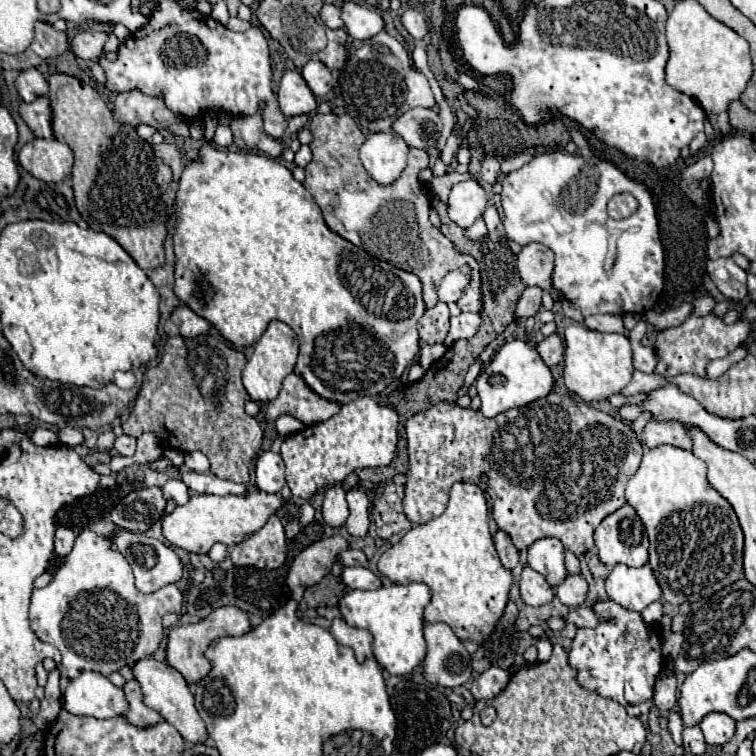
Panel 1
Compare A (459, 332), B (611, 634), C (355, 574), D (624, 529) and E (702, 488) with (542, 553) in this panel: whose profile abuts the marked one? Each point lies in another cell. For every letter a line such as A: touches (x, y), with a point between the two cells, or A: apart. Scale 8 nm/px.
A: apart
B: apart
C: apart
D: apart
E: apart

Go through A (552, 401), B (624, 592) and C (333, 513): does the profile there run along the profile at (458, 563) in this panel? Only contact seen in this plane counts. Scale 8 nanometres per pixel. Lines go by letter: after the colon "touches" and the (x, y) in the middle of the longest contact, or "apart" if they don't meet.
A: touches (446, 503)
B: apart
C: apart

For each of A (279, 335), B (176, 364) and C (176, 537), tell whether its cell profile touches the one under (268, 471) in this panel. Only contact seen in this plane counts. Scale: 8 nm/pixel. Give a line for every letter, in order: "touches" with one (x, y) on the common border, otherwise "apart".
A: apart
B: touches (252, 466)
C: touches (267, 492)

